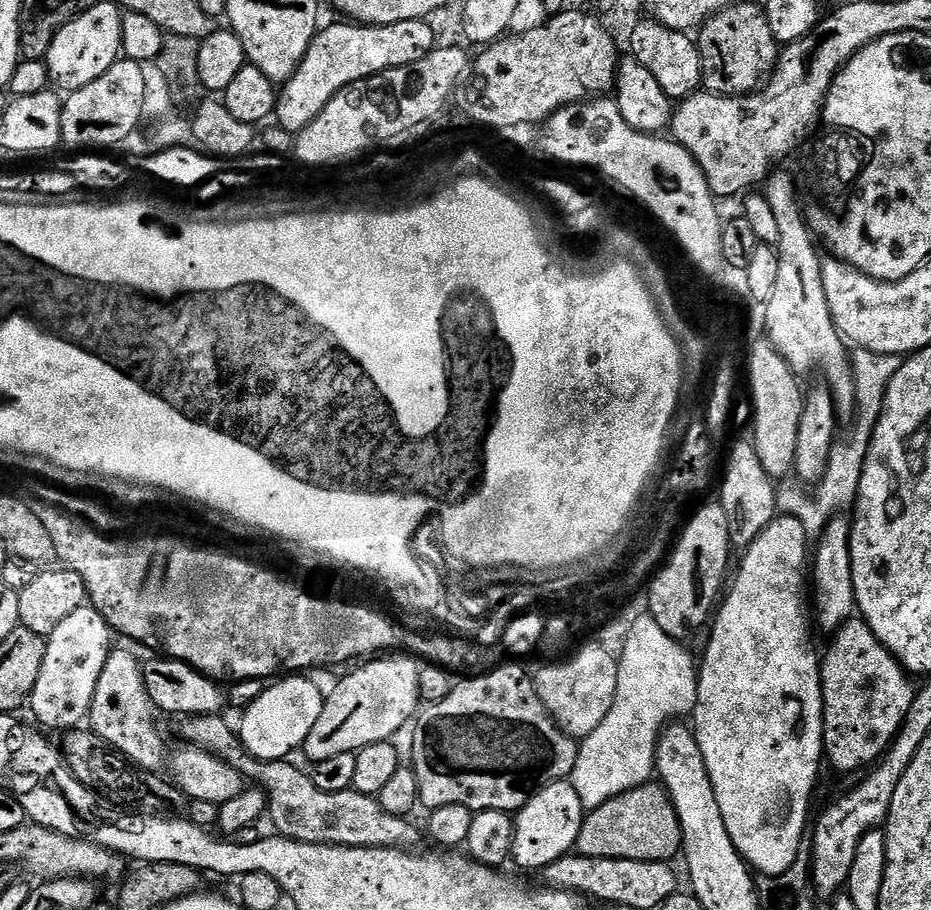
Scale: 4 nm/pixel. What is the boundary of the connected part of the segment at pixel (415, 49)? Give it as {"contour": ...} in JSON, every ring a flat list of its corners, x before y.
{"contour":[[407,20,406,22,371,26,361,26,355,22,343,23,332,24,329,28,321,27,316,37,310,42,298,70,294,70,289,80,283,81,276,97,274,113,275,123,279,127,293,134,300,132,322,112,326,102,330,102,330,98,334,98,338,90,359,80,365,80,368,76,378,74,382,70,390,70,394,66,410,66,410,62,418,62,418,58,426,58,426,54,430,54,438,44,436,32,431,28,428,20]]}

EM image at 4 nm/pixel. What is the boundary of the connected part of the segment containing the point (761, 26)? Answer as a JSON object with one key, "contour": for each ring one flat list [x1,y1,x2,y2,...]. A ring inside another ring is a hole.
{"contour":[[734,2,728,8,723,8,721,12,705,20,698,29,698,47,703,91,712,92,716,96,746,96,749,92,757,91,766,74,771,73,775,68,778,59,778,45,770,30,767,11,756,4]]}

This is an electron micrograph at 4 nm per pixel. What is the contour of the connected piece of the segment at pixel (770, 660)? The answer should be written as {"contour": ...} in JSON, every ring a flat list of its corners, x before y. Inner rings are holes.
{"contour":[[780,514,754,538,749,548,743,549,742,556,744,561,736,572,736,581,732,589,730,584,715,613,704,661,701,659,698,664,698,698,690,720,730,842,734,842,753,873,774,877,790,870,798,858,800,843,806,837,804,827,810,824,808,807,812,804,820,760,822,764,825,759,821,657,818,648,816,652,812,645,814,624,803,596,810,541,803,532,802,522]]}

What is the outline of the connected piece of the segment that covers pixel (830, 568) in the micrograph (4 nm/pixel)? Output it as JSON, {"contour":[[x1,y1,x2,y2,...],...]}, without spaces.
{"contour":[[837,514,825,526,820,538,815,541,814,555,810,560,810,592,816,595,814,620,828,631,835,633,847,620,853,619,857,611,854,582,852,581,852,563,850,562,850,534,852,525,849,517]]}

